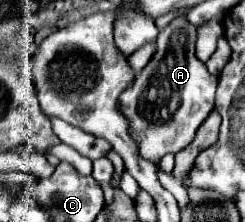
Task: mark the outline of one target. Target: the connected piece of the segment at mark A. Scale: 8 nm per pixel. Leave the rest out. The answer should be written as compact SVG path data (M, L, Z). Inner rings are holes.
M184 17L174 19L166 29L160 31L158 35L158 49L154 53L154 57L150 59L150 63L134 77L134 83L122 91L122 95L118 97L118 109L120 113L126 117L128 121L128 133L134 137L134 141L138 143L140 155L158 165L160 159L164 155L176 155L182 149L186 149L192 139L196 129L204 123L204 119L210 115L210 111L214 109L214 91L216 91L216 83L218 77L210 75L206 71L206 65L196 57L194 53L194 45L196 45L196 25L190 25Z

